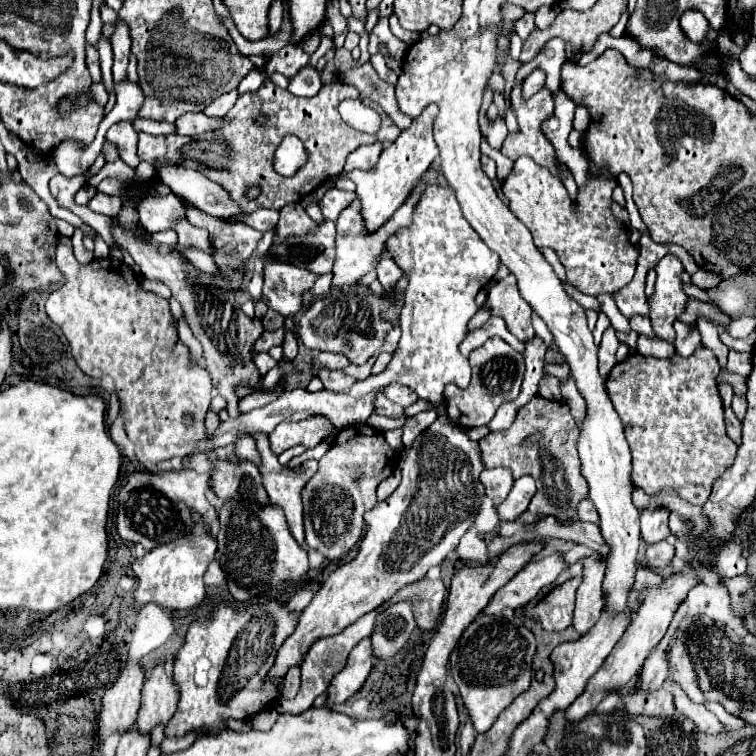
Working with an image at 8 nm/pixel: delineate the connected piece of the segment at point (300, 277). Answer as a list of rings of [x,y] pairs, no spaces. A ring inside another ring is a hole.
[[[266,262],[264,296],[268,298],[268,306],[280,312],[282,316],[294,316],[302,308],[302,294],[312,288],[316,278],[316,274],[308,274],[308,270],[300,270],[298,266],[290,266],[284,262]]]

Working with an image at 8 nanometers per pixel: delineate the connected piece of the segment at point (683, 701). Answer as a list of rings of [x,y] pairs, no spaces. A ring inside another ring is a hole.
[[[670,682],[670,686],[672,686],[672,696],[674,696],[676,710],[682,712],[684,716],[688,716],[700,731],[705,733],[723,731],[723,725],[716,720],[716,716],[707,710],[705,706],[696,704],[690,698],[686,698],[684,690],[680,686],[676,686],[674,682]]]

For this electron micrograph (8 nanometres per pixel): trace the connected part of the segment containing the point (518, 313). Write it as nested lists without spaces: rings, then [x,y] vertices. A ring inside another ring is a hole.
[[[512,274],[490,286],[486,306],[490,308],[492,316],[504,318],[506,328],[520,342],[528,342],[534,338],[534,328],[530,320],[532,310],[528,310],[528,304],[520,298],[516,290],[516,278],[512,278]]]

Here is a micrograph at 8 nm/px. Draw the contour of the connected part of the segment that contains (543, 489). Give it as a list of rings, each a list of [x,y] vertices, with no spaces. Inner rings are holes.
[[[534,396],[508,430],[490,432],[480,440],[480,452],[486,468],[506,466],[512,470],[514,478],[532,474],[536,478],[536,494],[528,506],[528,512],[534,516],[556,516],[560,520],[578,520],[576,504],[588,496],[588,484],[580,474],[580,458],[576,450],[578,426],[562,400],[546,400]],[[540,434],[540,440],[532,446],[526,446],[526,438]]]

